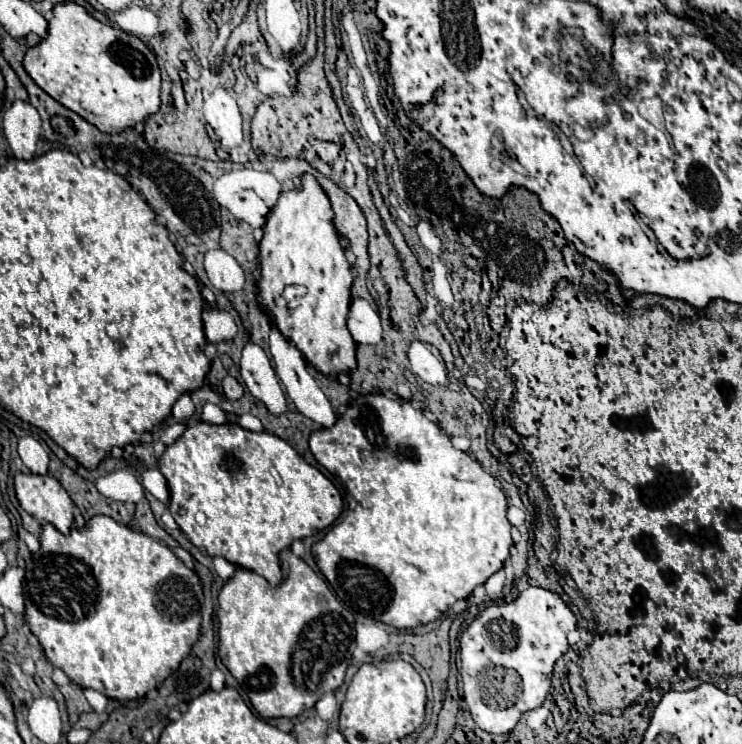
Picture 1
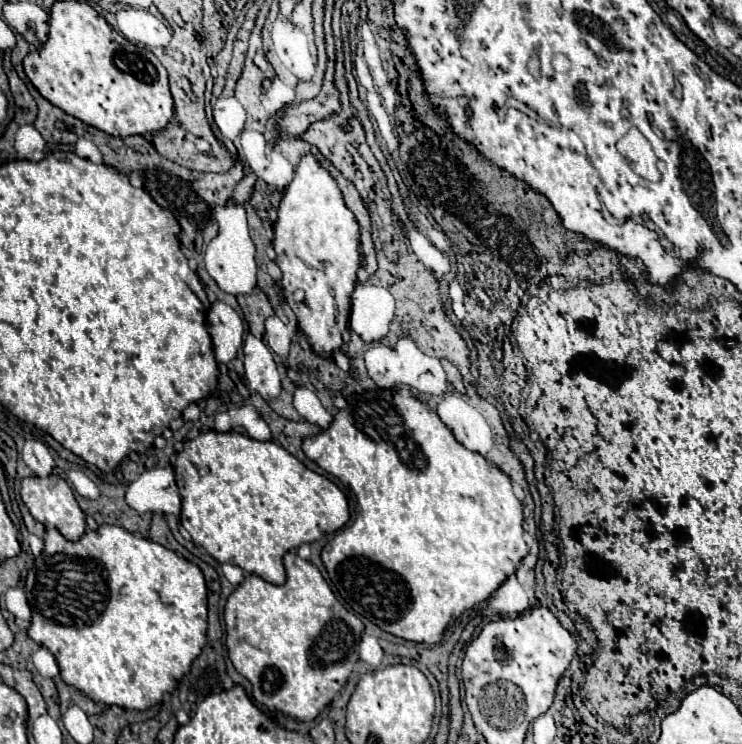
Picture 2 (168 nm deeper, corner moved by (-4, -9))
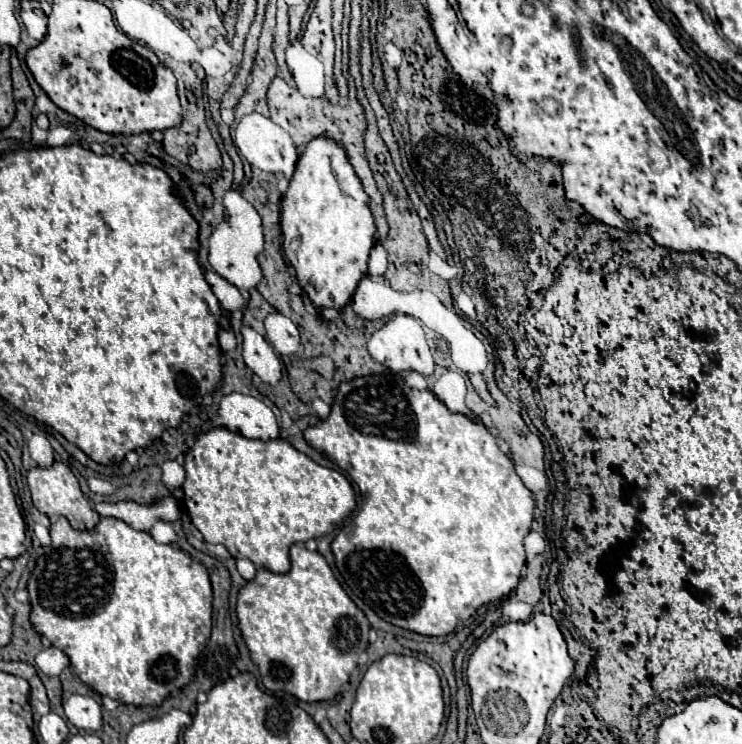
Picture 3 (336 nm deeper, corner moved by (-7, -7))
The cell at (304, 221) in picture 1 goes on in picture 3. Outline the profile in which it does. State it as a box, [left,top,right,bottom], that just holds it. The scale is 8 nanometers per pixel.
[281,138,375,310]

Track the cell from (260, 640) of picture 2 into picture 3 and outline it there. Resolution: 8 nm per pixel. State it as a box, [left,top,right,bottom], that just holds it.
[237,544,369,702]

